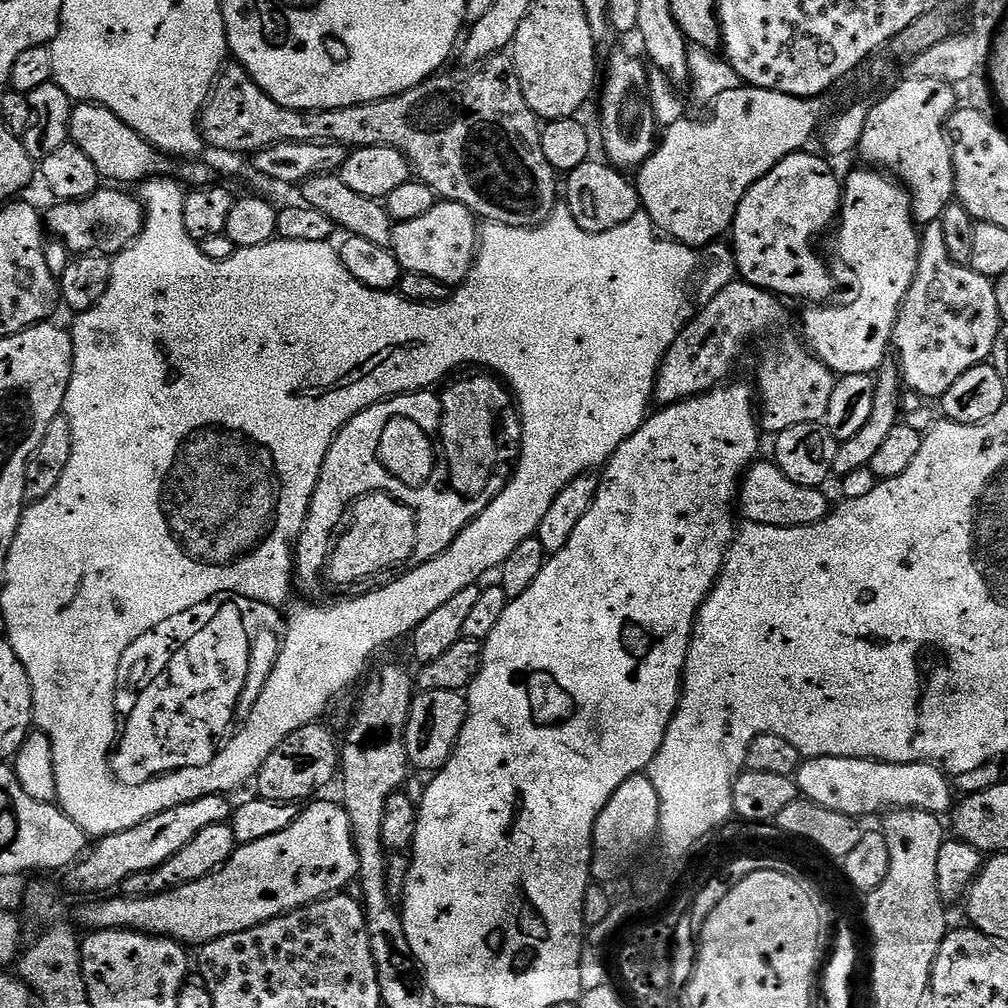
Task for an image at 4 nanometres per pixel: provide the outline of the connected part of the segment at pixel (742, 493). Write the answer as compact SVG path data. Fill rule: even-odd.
M774 462L768 464L753 463L744 473L738 493L738 508L744 511L744 520L750 524L765 524L766 526L782 526L793 528L803 524L813 524L828 517L830 504L823 496L820 488L800 488Z

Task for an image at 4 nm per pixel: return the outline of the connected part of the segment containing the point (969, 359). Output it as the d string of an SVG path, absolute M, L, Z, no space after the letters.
M940 220L923 225L918 270L914 274L914 282L910 282L910 290L906 290L906 298L898 310L892 331L892 348L894 356L900 359L898 367L907 391L909 388L920 396L942 398L946 390L950 390L950 386L954 386L954 382L966 374L966 370L985 363L991 357L1002 327L995 288L995 283L988 277L980 276L969 265L959 264L950 258Z

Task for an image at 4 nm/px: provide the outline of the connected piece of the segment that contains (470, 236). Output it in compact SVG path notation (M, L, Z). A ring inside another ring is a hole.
M446 200L436 203L419 218L399 221L392 229L391 250L404 272L426 274L443 284L459 286L468 279L476 263L480 233L478 218L470 209Z

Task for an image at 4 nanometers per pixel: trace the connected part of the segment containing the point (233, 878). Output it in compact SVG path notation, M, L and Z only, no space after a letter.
M319 800L309 803L301 811L300 817L286 830L270 834L270 838L262 838L262 842L239 845L224 867L206 878L154 896L116 894L117 896L113 895L111 898L97 899L100 900L97 904L92 904L85 910L85 922L92 930L147 932L150 936L166 936L169 940L179 940L185 946L203 946L226 934L250 930L254 926L265 924L267 920L305 908L316 900L325 900L327 896L343 893L347 889L344 887L351 880L353 883L357 879L360 870L356 842L352 838L352 823L343 803Z

